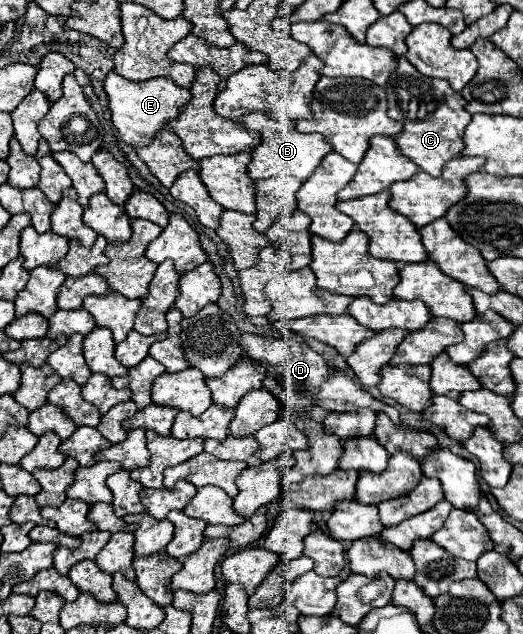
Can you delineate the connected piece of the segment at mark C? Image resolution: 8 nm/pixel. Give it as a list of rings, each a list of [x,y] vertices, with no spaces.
[[[395,57],[395,61],[397,69],[389,75],[385,85],[387,115],[393,121],[399,121],[403,131],[393,141],[403,157],[411,159],[431,177],[439,177],[441,167],[463,149],[463,133],[471,121],[471,115],[465,111],[465,99],[461,93],[451,91],[449,83],[443,83],[443,79],[427,79],[425,75],[419,75],[405,57]]]

